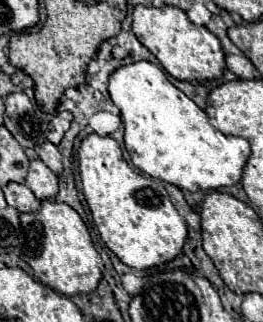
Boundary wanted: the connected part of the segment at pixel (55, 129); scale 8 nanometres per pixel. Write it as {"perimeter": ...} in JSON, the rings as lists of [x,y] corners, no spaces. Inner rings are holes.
{"perimeter":[[[63,110],[63,112],[59,112],[59,114],[49,122],[49,134],[47,134],[47,138],[49,138],[55,146],[61,142],[61,138],[63,138],[65,132],[69,130],[71,120],[73,120],[73,114],[67,112],[67,110]]]}

